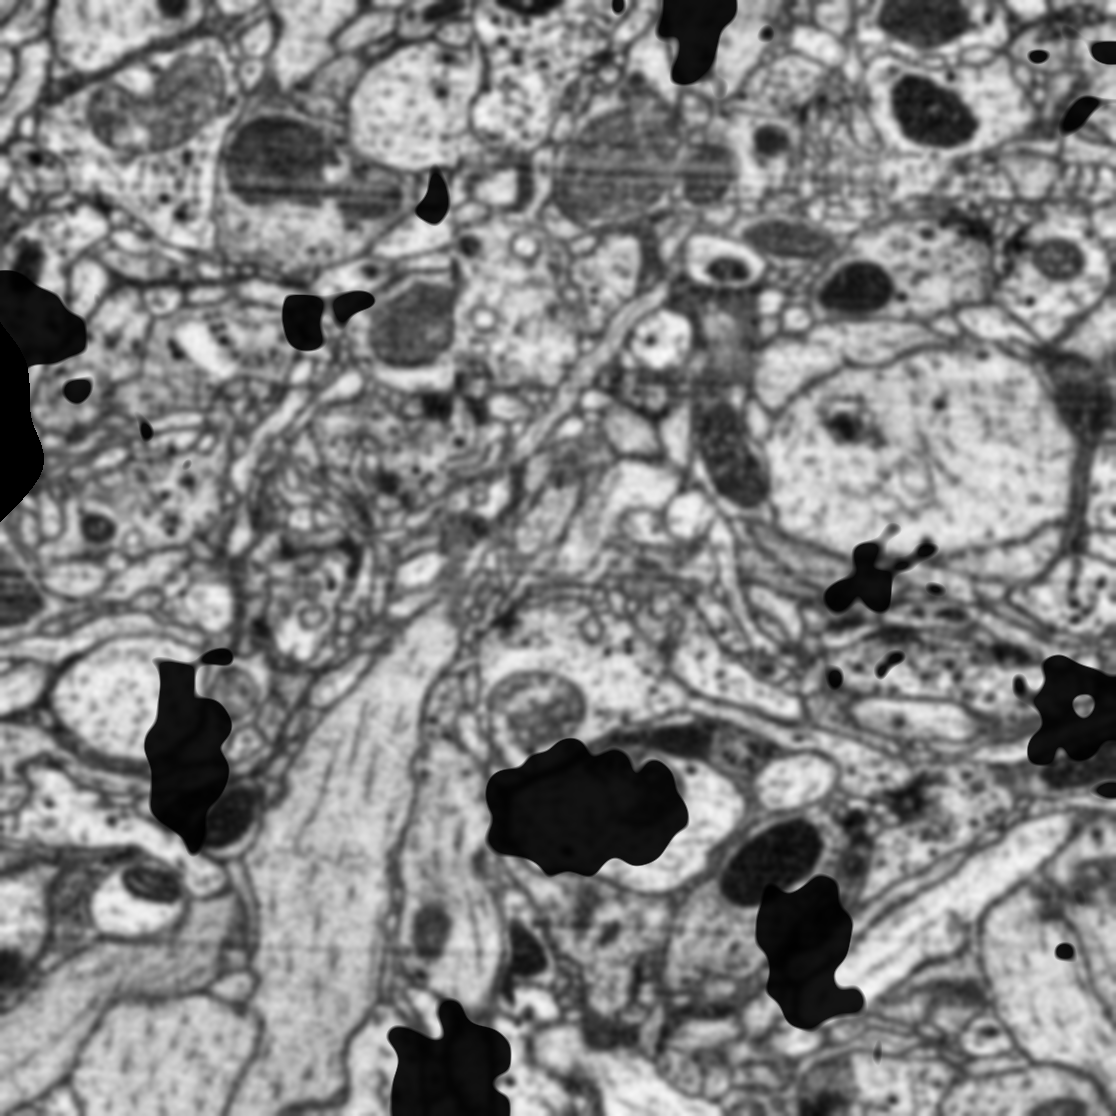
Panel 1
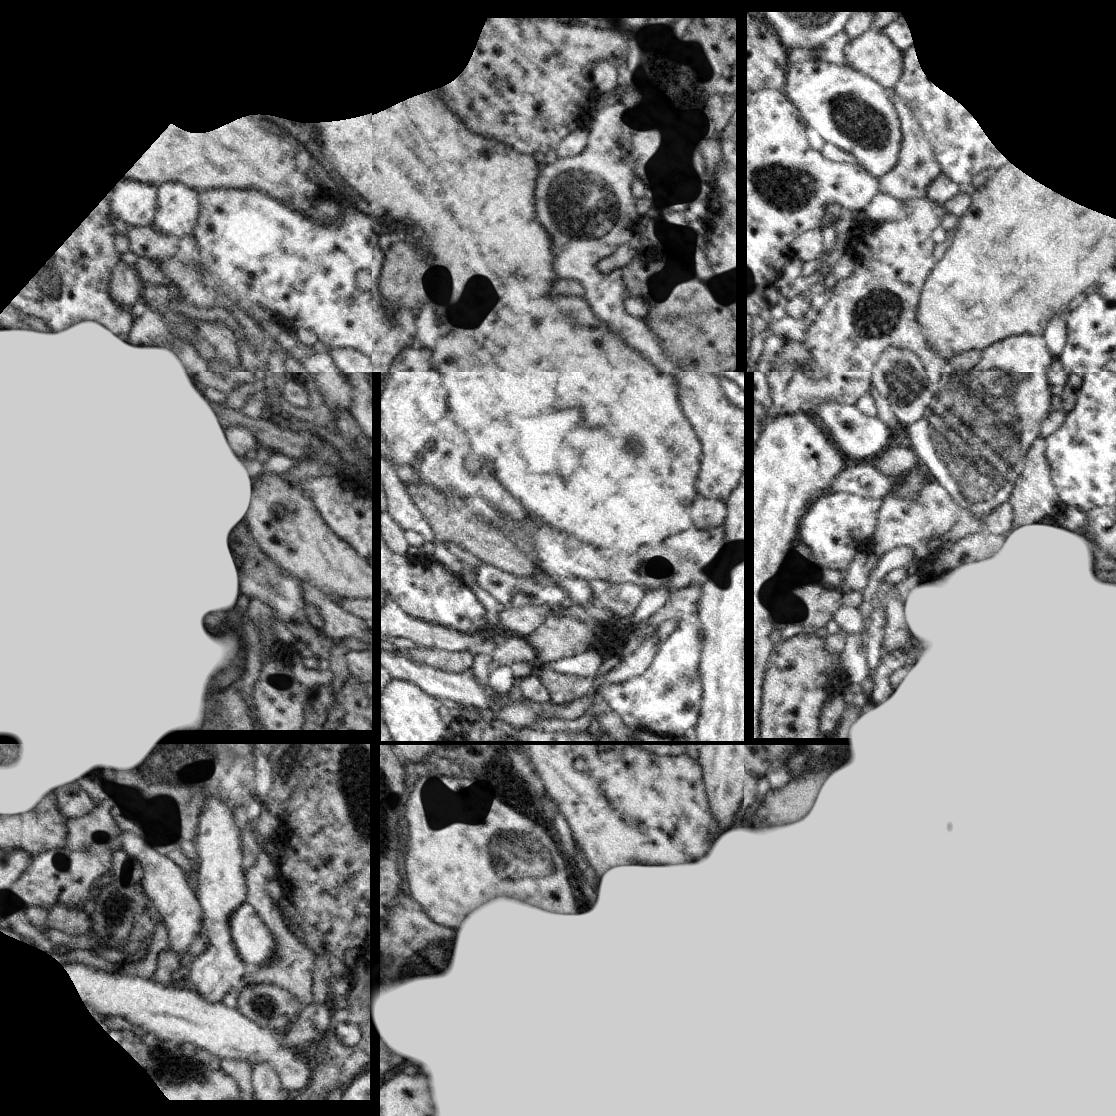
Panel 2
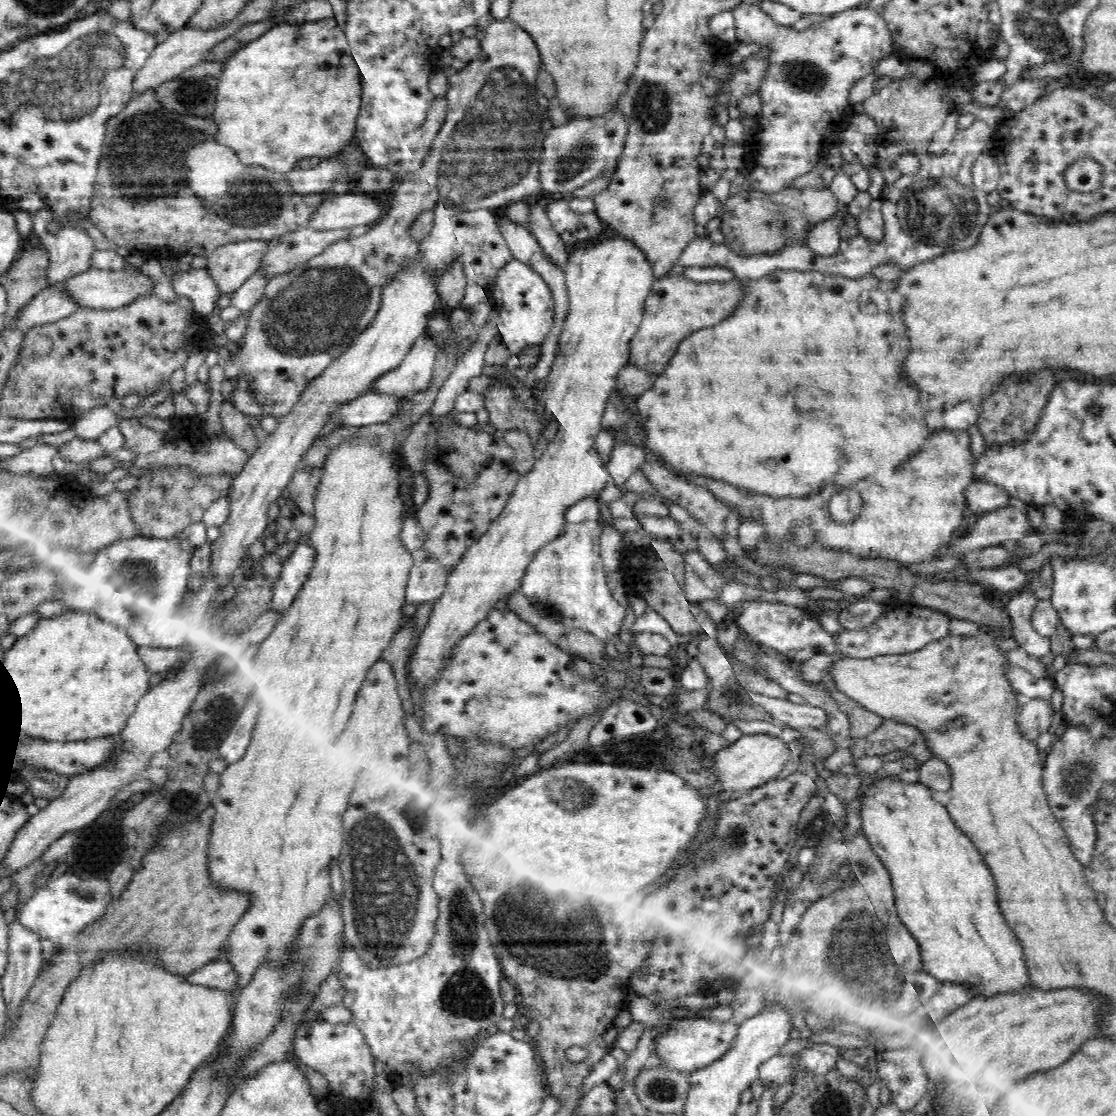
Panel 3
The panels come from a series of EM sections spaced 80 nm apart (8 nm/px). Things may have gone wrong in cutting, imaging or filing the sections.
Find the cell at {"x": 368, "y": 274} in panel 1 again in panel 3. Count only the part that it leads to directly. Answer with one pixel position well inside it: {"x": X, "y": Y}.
{"x": 199, "y": 284}

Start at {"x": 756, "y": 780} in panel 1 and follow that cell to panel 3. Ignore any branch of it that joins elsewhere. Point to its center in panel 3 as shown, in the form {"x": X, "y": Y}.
{"x": 752, "y": 760}

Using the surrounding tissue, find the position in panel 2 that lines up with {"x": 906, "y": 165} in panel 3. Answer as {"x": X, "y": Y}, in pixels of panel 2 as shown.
{"x": 638, "y": 190}

